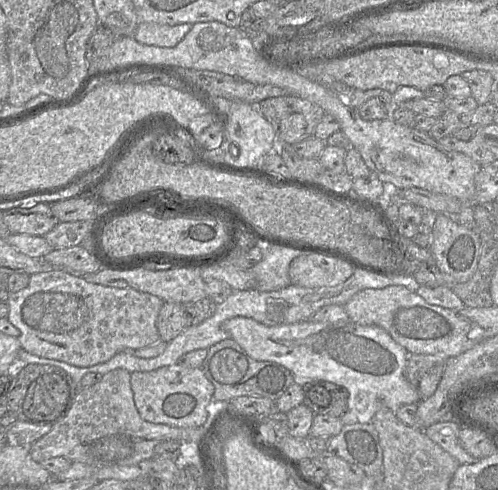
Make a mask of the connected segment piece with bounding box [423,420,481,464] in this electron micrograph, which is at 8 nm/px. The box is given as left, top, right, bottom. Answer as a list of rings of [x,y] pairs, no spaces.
[[[440,421],[423,430],[424,433],[436,444],[438,444],[443,450],[453,456],[460,464],[472,464],[481,459],[475,459],[471,456],[461,445],[459,441],[460,427],[453,421]]]

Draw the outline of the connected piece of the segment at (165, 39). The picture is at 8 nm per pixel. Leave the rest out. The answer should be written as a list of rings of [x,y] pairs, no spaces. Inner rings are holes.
[[[141,22],[137,25],[133,37],[141,44],[158,47],[174,47],[189,32],[193,24],[160,25]]]

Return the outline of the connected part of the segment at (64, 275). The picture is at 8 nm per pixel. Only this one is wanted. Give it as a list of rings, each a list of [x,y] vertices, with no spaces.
[[[64,270],[30,275],[28,286],[16,293],[10,293],[7,303],[7,318],[20,331],[18,340],[24,350],[77,367],[103,363],[126,348],[140,349],[160,341],[156,321],[164,304],[161,298],[132,288],[114,288],[91,283]]]

